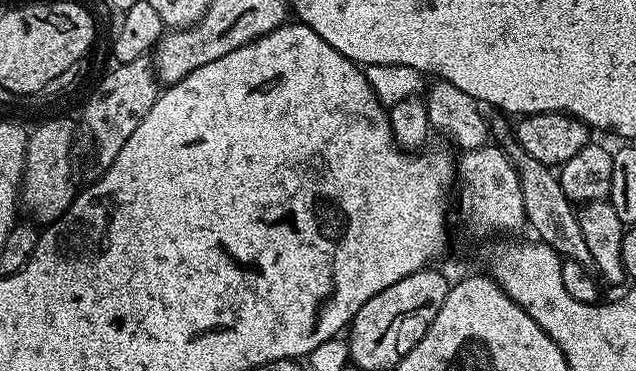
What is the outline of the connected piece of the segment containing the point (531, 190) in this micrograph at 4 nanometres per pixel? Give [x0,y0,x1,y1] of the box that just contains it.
[490,114,594,269]

